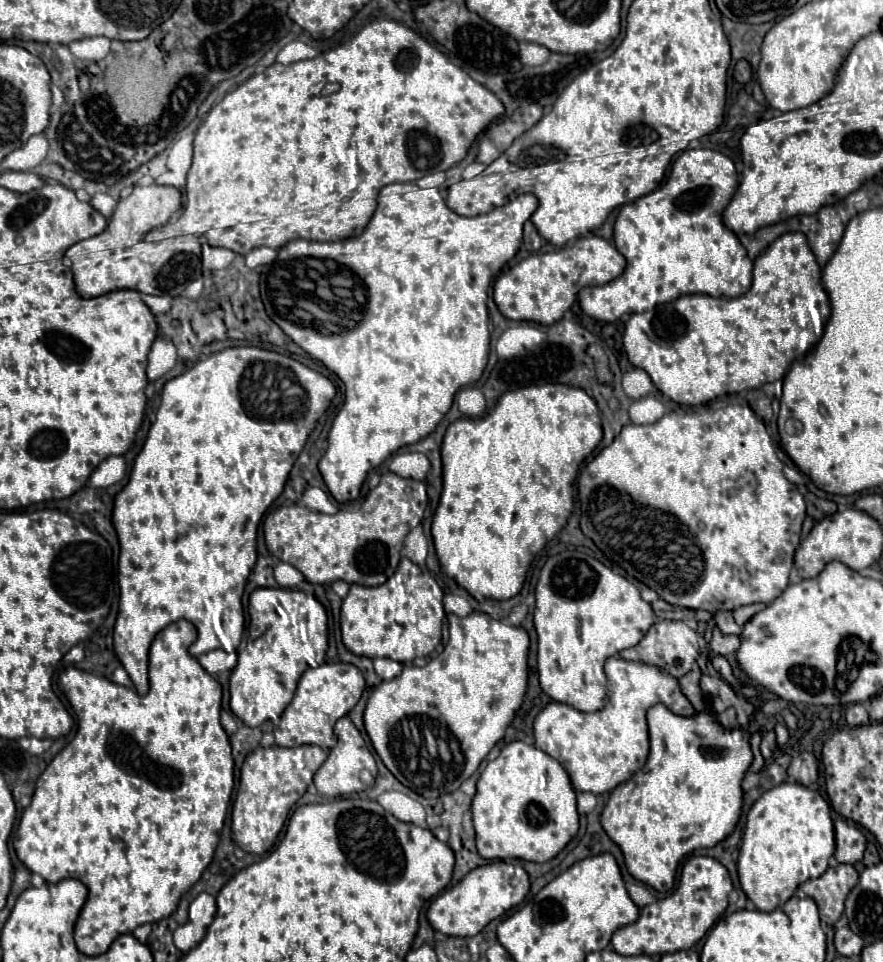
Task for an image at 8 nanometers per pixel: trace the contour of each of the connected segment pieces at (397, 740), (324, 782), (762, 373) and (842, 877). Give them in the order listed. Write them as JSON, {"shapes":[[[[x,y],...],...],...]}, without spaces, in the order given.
{"shapes":[[[[479,611],[467,617],[447,615],[447,621],[449,641],[443,653],[423,666],[405,665],[401,675],[375,687],[363,715],[365,731],[385,767],[405,787],[423,797],[451,793],[477,771],[485,755],[505,735],[527,689],[529,635],[523,627],[505,625]]],[[[341,717],[335,723],[335,733],[337,733],[339,741],[329,751],[327,761],[317,769],[317,773],[313,777],[317,791],[325,797],[341,797],[341,795],[365,791],[367,787],[371,787],[375,783],[375,777],[377,777],[377,763],[371,755],[371,751],[367,749],[365,739],[361,737],[361,733],[357,731],[357,727],[351,723],[349,717]]],[[[785,233],[755,259],[753,285],[745,295],[735,299],[683,295],[651,311],[635,313],[625,325],[623,345],[629,361],[645,369],[661,393],[683,405],[701,405],[719,395],[783,379],[792,362],[805,356],[821,339],[830,313],[828,295],[821,285],[821,268],[807,237],[803,233]]],[[[837,865],[833,869],[829,867],[821,877],[806,881],[801,889],[817,903],[821,921],[827,925],[835,925],[843,915],[845,897],[857,885],[857,881],[859,873],[853,865]]]]}

